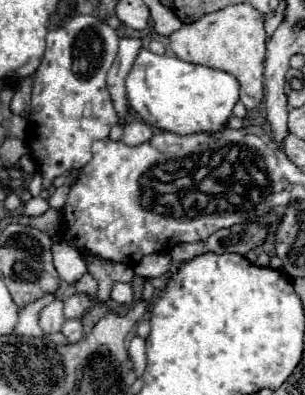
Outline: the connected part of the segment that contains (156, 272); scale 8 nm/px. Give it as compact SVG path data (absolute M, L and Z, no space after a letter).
M152 253L152 255L146 255L134 267L134 273L140 275L140 277L146 277L146 279L152 279L152 277L160 277L160 275L168 273L168 269L170 269L170 255L166 255L166 253Z

